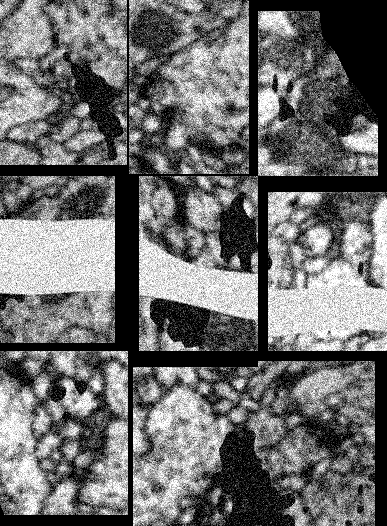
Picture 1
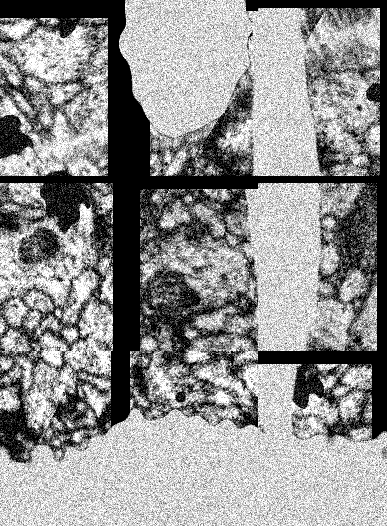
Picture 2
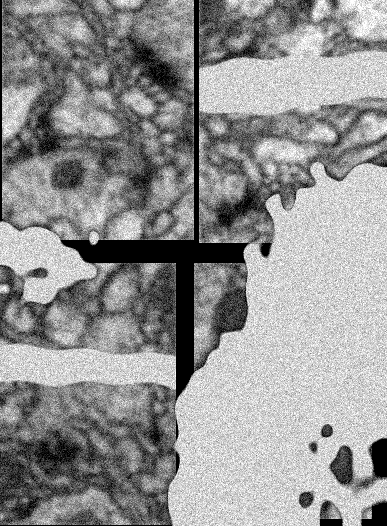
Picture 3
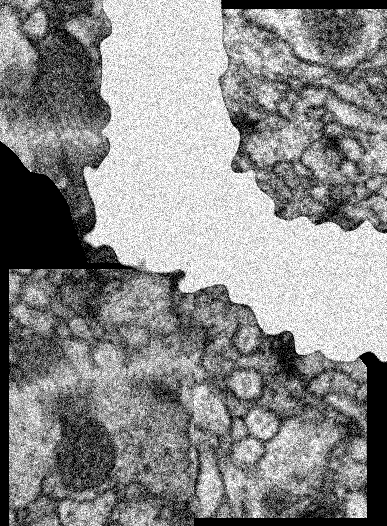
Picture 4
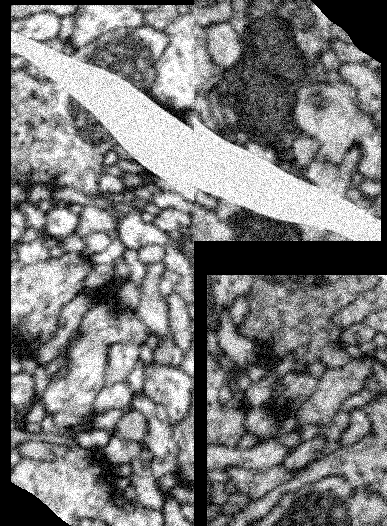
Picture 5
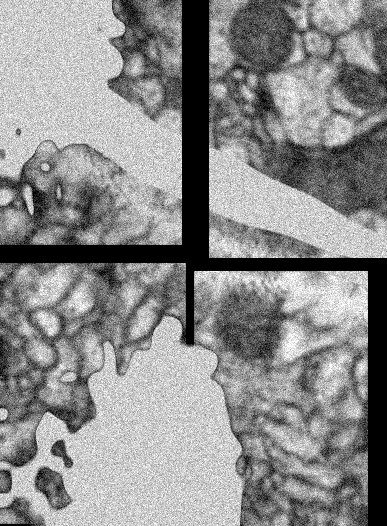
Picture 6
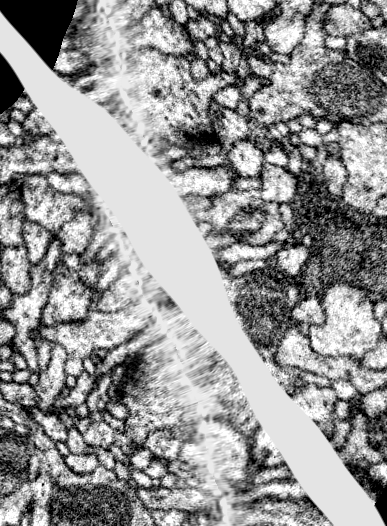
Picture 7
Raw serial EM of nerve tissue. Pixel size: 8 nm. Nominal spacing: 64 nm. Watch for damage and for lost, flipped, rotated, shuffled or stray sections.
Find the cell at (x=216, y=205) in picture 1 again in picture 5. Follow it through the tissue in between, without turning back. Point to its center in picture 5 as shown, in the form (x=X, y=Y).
(x=135, y=232)

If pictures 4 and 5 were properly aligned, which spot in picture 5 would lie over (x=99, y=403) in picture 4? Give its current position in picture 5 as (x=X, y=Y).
(x=89, y=161)

